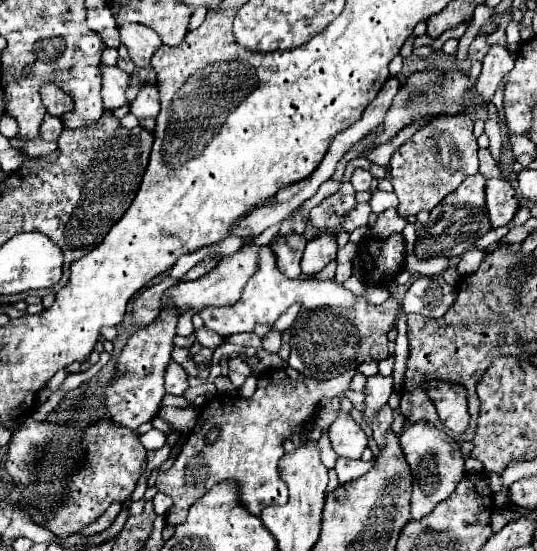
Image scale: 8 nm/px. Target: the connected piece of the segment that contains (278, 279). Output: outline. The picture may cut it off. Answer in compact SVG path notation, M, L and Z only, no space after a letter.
M261 246L259 250L259 266L257 272L251 276L251 280L245 284L241 292L241 300L231 308L205 308L199 312L205 326L215 330L219 336L227 338L241 332L251 332L253 324L267 324L271 326L293 302L303 302L307 310L319 308L319 306L353 306L355 294L345 290L341 284L333 280L317 280L317 278L287 278L277 268L277 258L271 246Z

